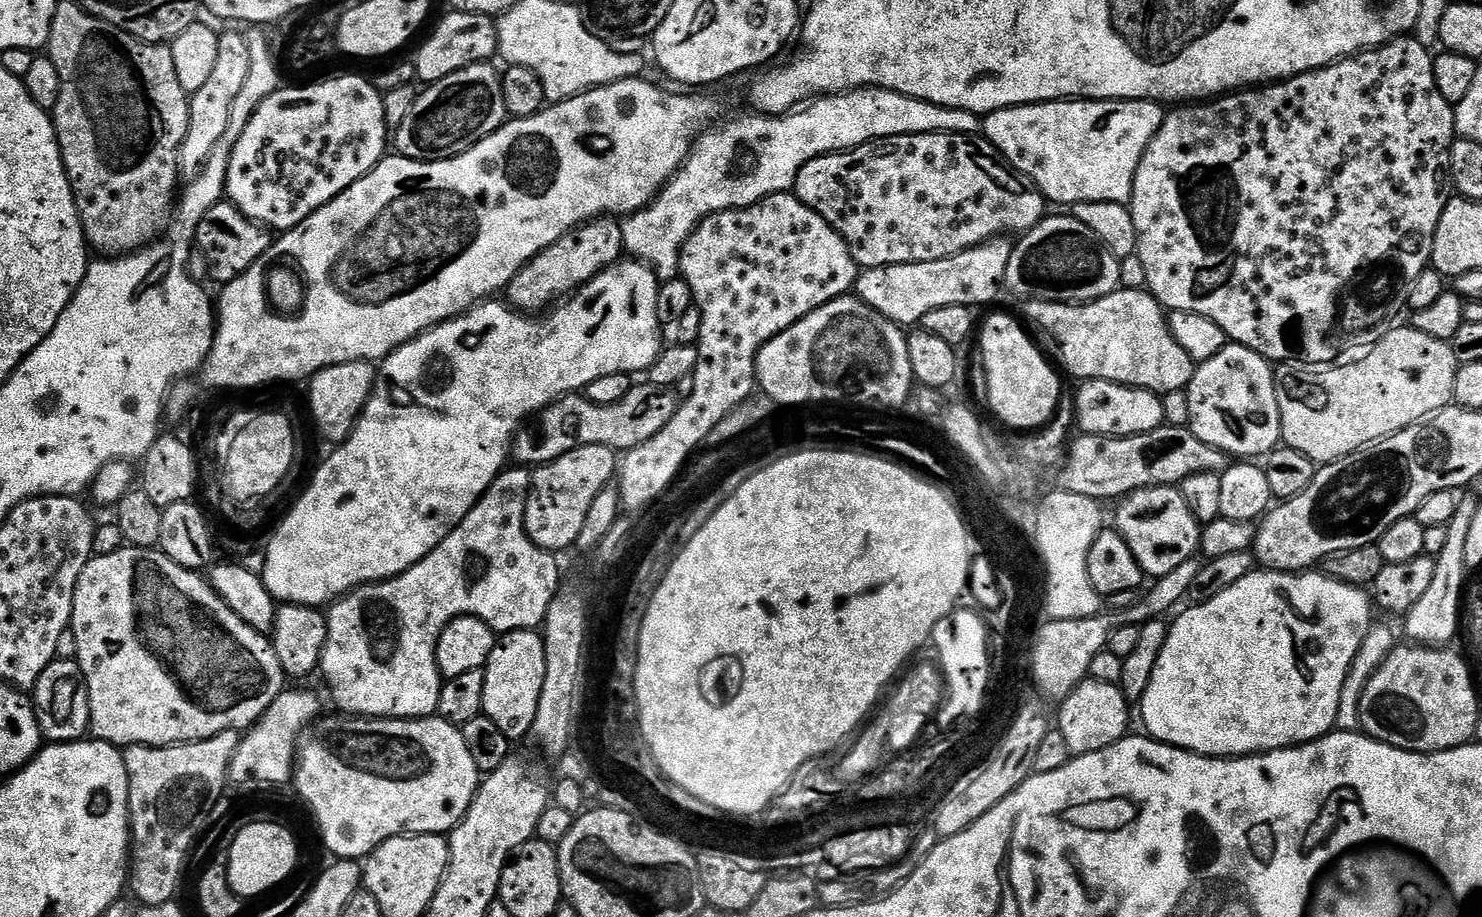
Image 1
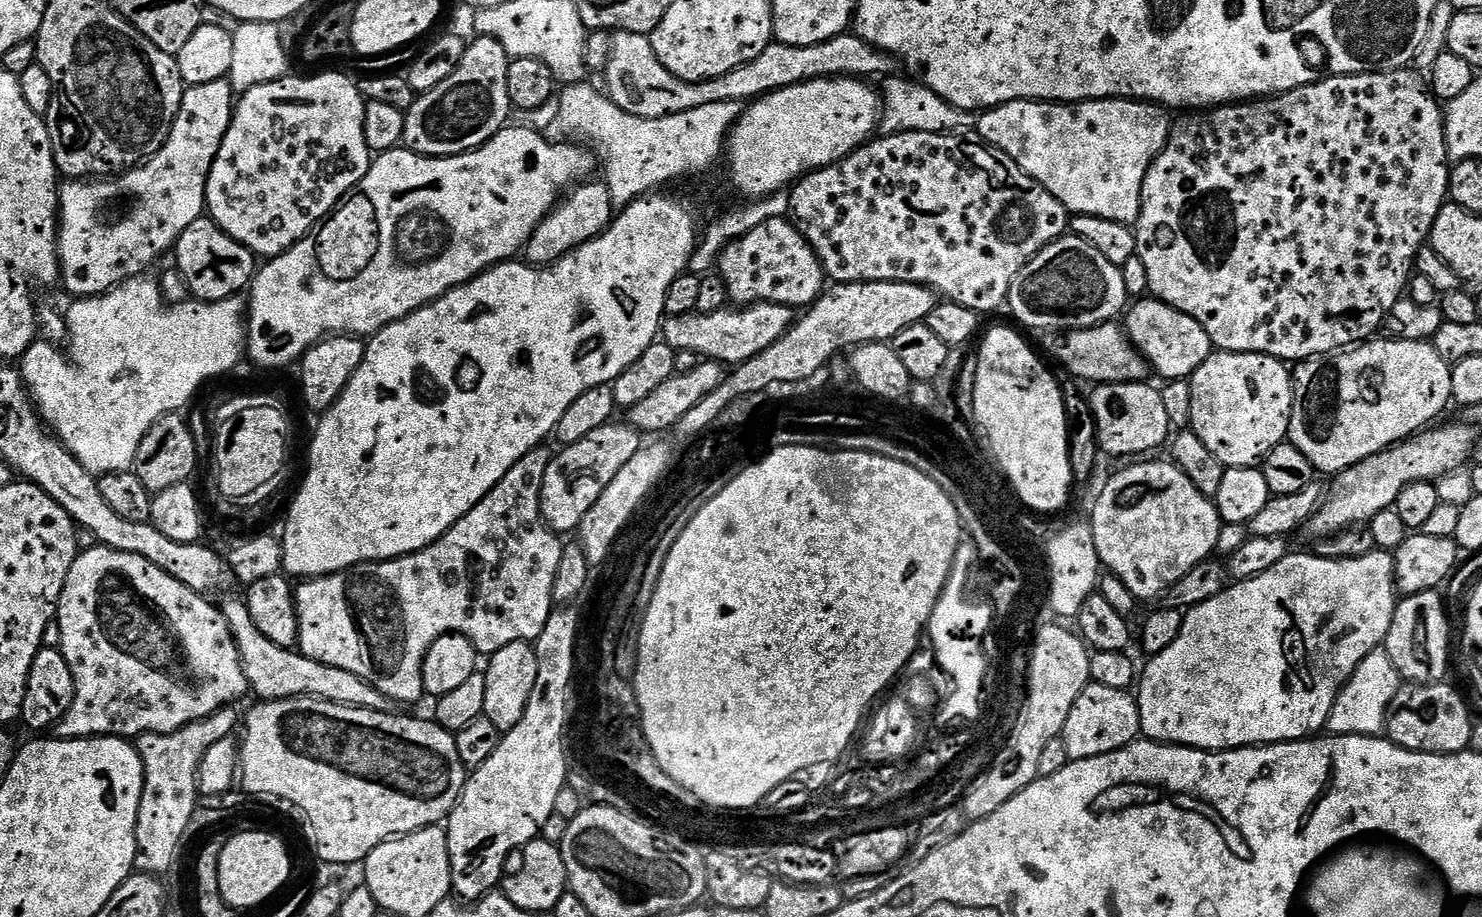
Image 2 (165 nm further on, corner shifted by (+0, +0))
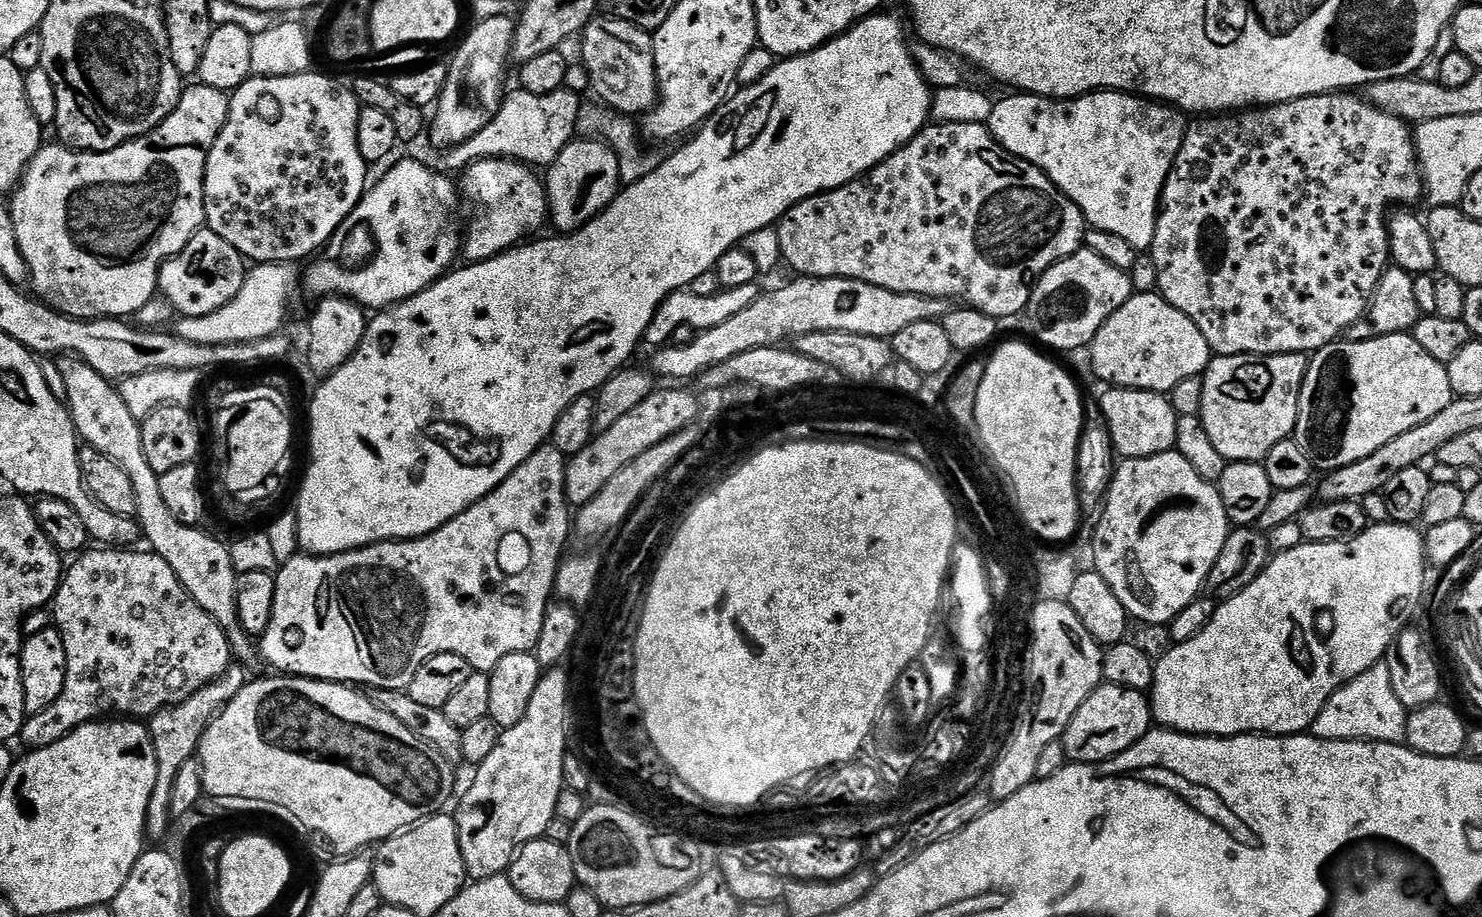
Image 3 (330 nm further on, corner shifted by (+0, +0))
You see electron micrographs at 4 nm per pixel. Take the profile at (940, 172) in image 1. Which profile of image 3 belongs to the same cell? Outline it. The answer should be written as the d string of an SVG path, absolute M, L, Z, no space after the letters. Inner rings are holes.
M929 123L908 144L904 144L894 154L874 166L865 176L850 181L846 186L835 188L829 192L819 192L816 196L798 202L775 225L780 243L780 255L783 263L793 268L793 273L801 277L817 276L818 278L842 278L866 282L870 286L882 286L882 290L894 290L898 294L918 294L919 296L937 296L939 300L959 302L969 308L982 310L982 314L990 314L998 322L1004 322L1011 316L1025 311L1030 302L1032 288L1050 266L1070 258L1085 247L1084 233L1086 221L1082 210L1046 178L1046 174L1038 166L1010 154L988 131L983 124L938 124Z

